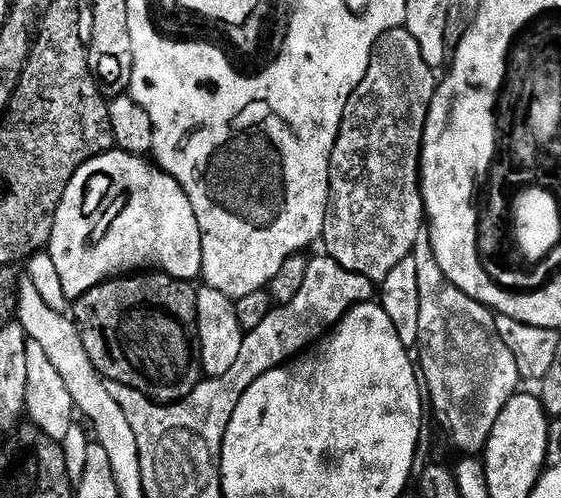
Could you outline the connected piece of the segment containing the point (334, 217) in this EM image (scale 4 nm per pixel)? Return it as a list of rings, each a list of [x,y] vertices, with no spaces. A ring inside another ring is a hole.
[[[404,28],[389,30],[374,44],[370,66],[343,112],[329,165],[329,219],[320,241],[325,242],[328,257],[374,284],[380,284],[395,264],[412,255],[427,222],[421,195],[421,145],[438,85],[438,75],[423,60],[415,36]]]

